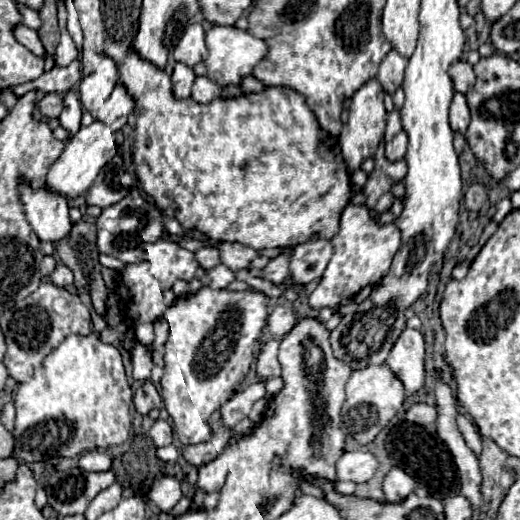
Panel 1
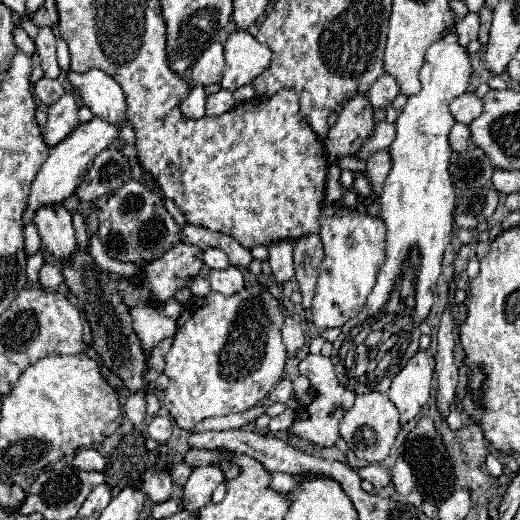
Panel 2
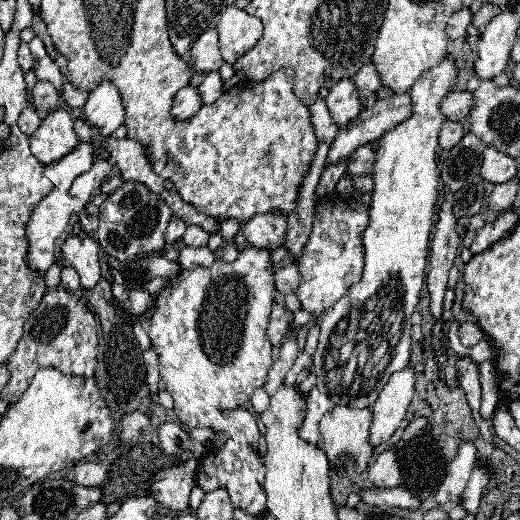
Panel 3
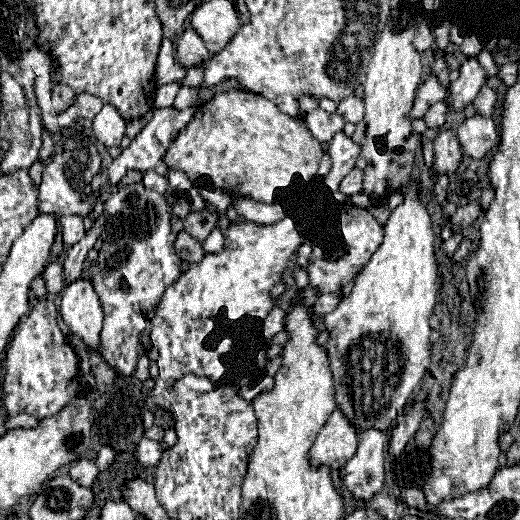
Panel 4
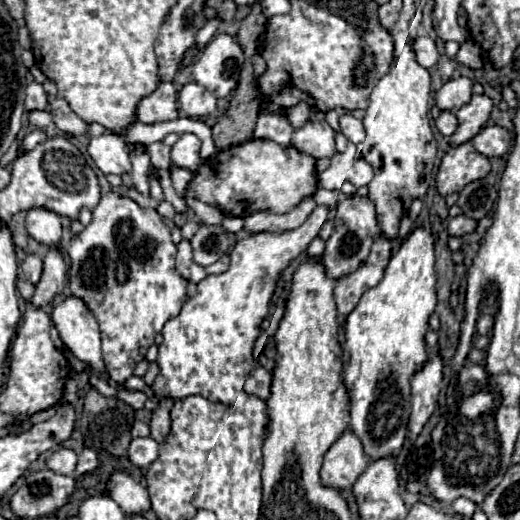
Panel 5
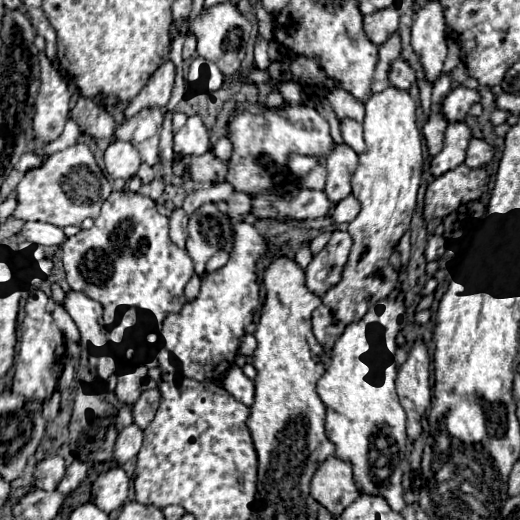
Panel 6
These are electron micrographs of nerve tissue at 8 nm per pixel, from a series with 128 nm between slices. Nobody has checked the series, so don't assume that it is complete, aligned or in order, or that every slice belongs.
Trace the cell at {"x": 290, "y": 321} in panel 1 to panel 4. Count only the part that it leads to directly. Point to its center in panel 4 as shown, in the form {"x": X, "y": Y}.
{"x": 274, "y": 323}

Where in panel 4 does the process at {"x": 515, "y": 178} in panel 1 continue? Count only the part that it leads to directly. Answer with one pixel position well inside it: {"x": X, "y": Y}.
{"x": 477, "y": 135}

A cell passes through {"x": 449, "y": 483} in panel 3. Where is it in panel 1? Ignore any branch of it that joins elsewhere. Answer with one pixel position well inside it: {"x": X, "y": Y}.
{"x": 459, "y": 510}

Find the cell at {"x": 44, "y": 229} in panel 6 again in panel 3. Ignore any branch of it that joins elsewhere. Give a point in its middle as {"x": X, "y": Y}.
{"x": 80, "y": 194}

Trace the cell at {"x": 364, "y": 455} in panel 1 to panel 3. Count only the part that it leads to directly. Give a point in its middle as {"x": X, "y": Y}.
{"x": 389, "y": 498}

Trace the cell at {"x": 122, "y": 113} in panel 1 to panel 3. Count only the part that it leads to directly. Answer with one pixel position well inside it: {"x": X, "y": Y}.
{"x": 53, "y": 221}

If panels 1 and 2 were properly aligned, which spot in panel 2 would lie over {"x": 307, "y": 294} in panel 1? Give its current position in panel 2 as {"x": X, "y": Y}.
{"x": 312, "y": 304}

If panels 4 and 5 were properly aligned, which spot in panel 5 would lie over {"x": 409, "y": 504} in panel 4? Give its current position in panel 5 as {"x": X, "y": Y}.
{"x": 422, "y": 497}

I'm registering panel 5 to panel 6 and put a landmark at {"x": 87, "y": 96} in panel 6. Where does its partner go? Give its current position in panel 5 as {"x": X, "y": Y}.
{"x": 71, "y": 102}

